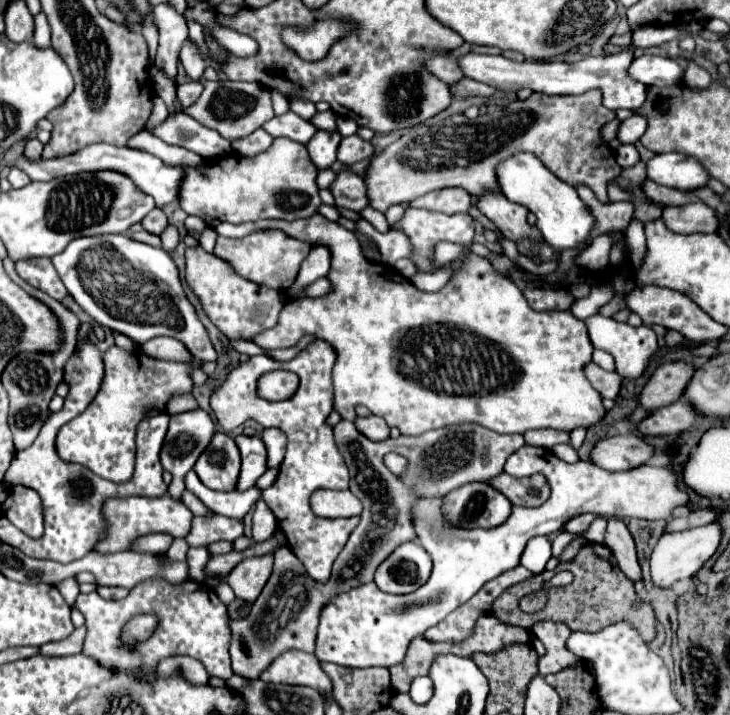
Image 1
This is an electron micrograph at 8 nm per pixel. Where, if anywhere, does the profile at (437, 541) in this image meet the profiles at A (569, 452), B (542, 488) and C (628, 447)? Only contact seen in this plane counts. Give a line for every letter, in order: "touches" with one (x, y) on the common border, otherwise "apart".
A: touches (562, 459)
B: touches (548, 496)
C: touches (614, 470)

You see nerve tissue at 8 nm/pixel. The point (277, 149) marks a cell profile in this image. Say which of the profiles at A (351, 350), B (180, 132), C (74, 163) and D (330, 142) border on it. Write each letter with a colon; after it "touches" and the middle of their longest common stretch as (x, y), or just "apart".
A: touches (266, 218)
B: touches (176, 144)
C: touches (164, 163)
D: touches (309, 157)

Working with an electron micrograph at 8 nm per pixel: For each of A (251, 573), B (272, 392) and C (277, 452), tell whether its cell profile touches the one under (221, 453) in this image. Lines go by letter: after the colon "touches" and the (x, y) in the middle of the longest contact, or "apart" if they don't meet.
A: apart
B: apart
C: apart

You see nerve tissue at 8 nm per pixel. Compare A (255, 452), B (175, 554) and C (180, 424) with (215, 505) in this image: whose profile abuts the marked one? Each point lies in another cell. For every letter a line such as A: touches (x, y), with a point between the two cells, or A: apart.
A: touches (245, 489)
B: apart
C: touches (184, 478)

